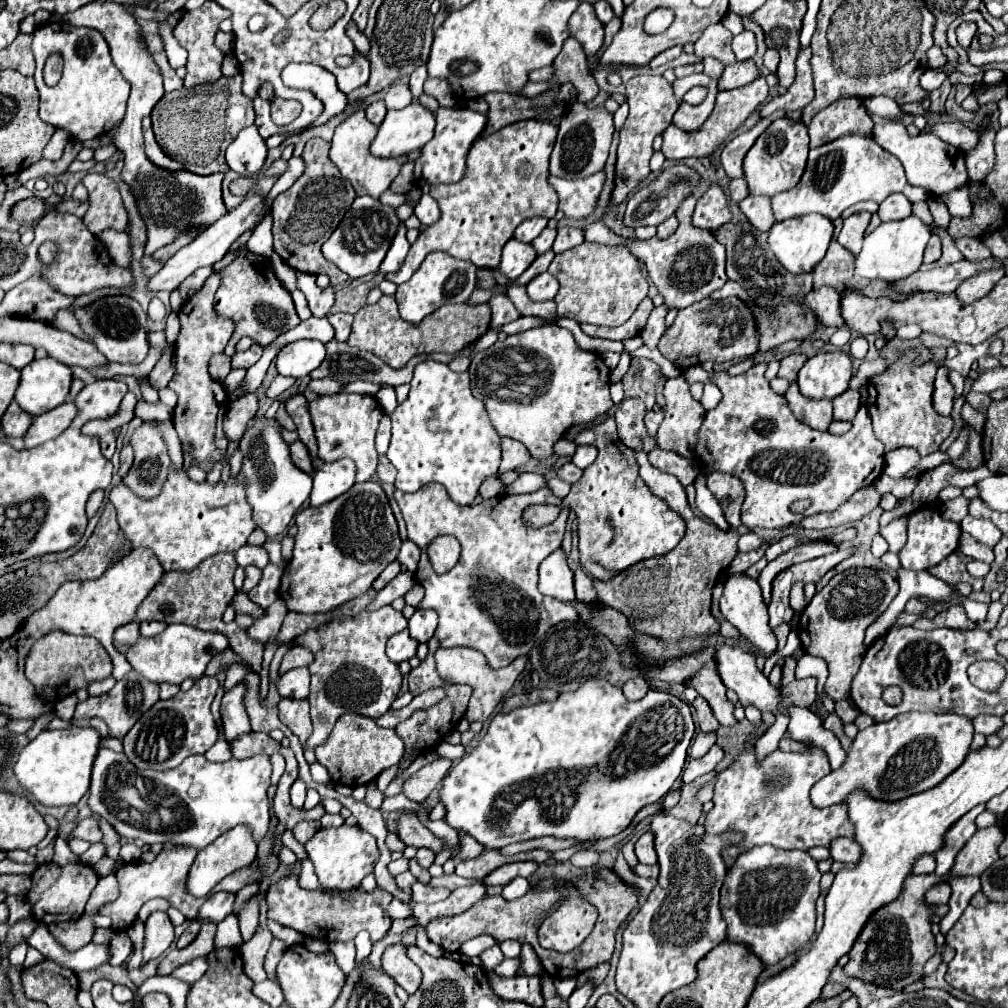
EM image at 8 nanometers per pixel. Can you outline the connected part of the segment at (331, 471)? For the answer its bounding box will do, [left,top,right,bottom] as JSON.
[310,459,356,507]

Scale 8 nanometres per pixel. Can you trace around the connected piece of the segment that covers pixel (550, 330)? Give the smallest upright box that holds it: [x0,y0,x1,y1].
[468,325,614,459]

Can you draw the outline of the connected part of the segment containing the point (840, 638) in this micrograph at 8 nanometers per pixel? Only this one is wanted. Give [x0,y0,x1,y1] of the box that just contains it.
[798,567,898,701]

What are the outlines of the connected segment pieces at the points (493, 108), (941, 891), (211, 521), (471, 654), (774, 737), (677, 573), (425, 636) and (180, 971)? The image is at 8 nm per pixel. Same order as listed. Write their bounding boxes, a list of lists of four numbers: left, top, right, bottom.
[[480,83,576,137],[926,883,950,905],[108,467,252,571],[434,647,528,723],[756,715,788,761],[594,449,740,643],[410,609,438,643],[172,957,208,985]]

